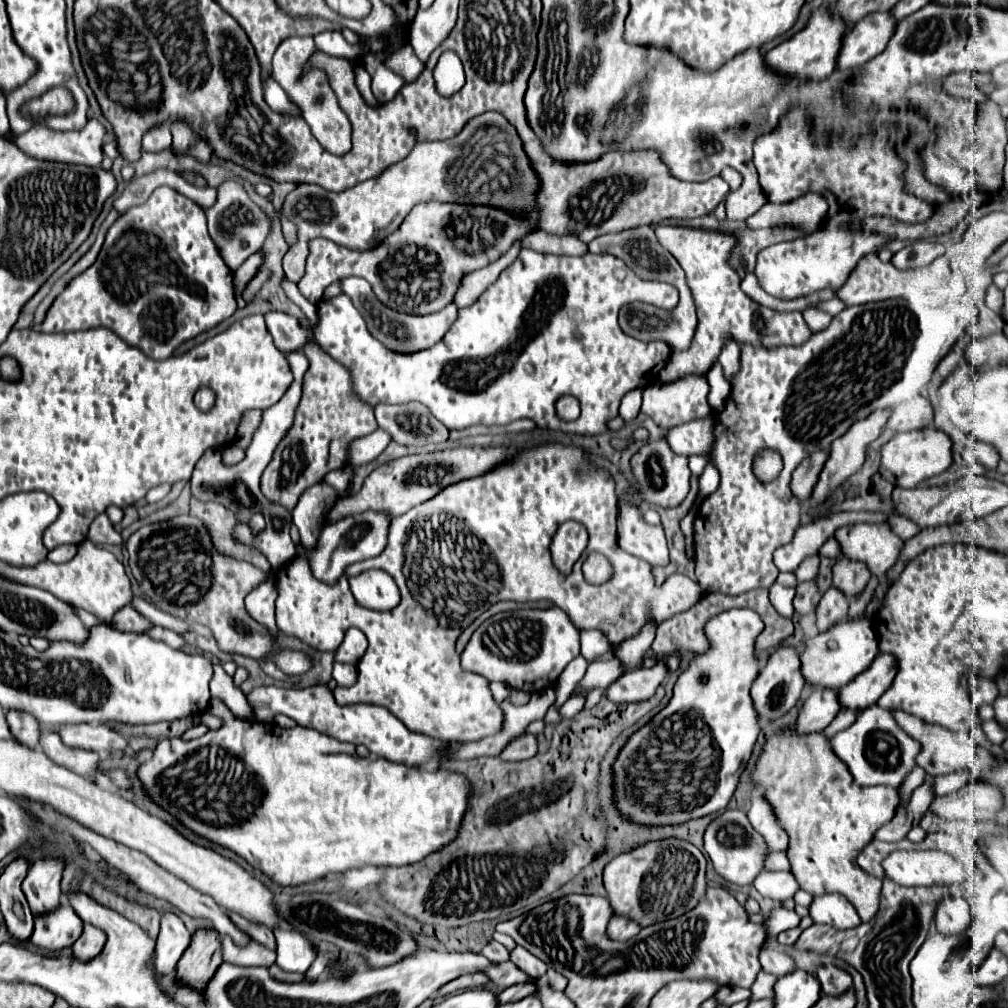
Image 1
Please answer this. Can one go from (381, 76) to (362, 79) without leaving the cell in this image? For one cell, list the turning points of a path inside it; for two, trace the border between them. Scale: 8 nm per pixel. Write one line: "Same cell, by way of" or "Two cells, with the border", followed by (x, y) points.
Two cells, with the border (361, 63), (363, 67), (366, 69), (366, 72), (368, 72), (368, 74), (371, 76), (371, 89), (379, 103)

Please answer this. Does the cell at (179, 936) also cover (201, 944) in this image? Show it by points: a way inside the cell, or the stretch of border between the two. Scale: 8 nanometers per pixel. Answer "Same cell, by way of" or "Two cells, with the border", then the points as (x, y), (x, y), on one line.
Two cells, with the border (174, 976), (176, 975), (177, 965), (179, 964), (180, 958), (184, 955), (184, 952), (186, 952), (188, 946), (191, 944), (192, 935)

